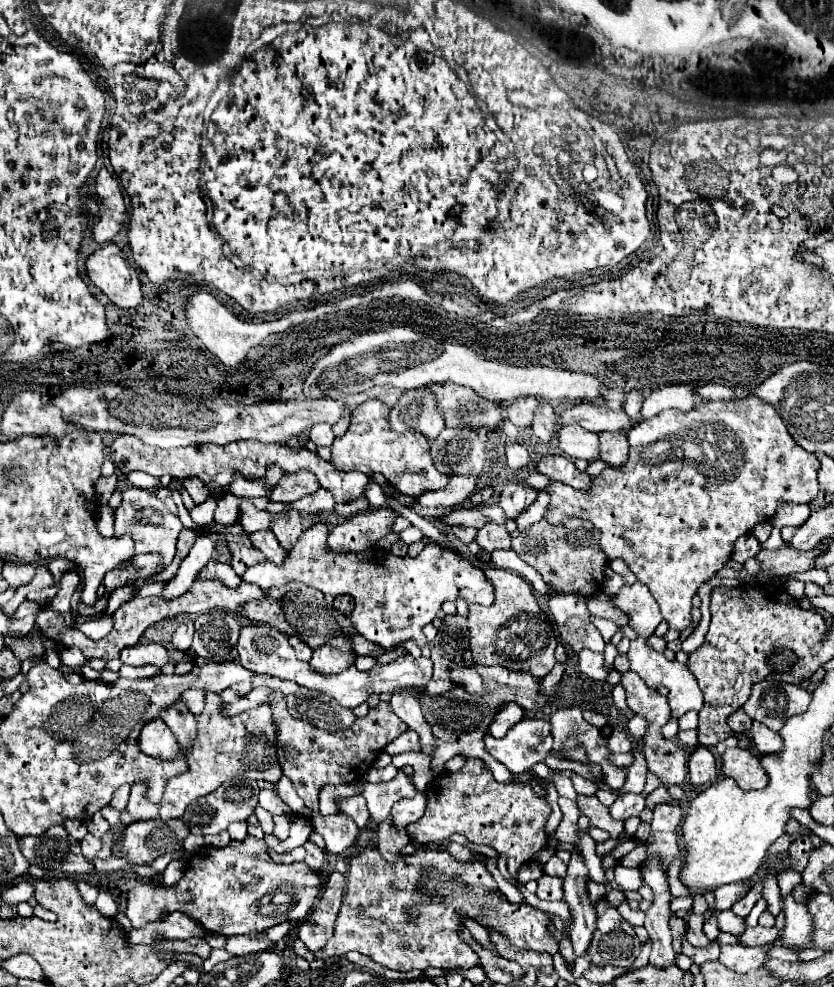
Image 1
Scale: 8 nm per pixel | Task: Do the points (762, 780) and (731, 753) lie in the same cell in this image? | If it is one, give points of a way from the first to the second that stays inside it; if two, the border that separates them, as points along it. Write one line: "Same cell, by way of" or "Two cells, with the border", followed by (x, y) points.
Same cell, by way of (734, 766)

